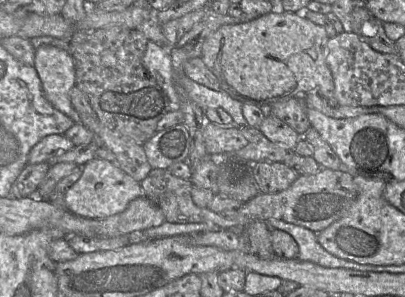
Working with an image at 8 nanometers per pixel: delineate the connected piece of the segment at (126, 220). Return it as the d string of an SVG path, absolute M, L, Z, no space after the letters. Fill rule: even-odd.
M145 196L132 200L127 208L105 219L93 219L95 236L114 237L156 227L166 221L162 210Z

